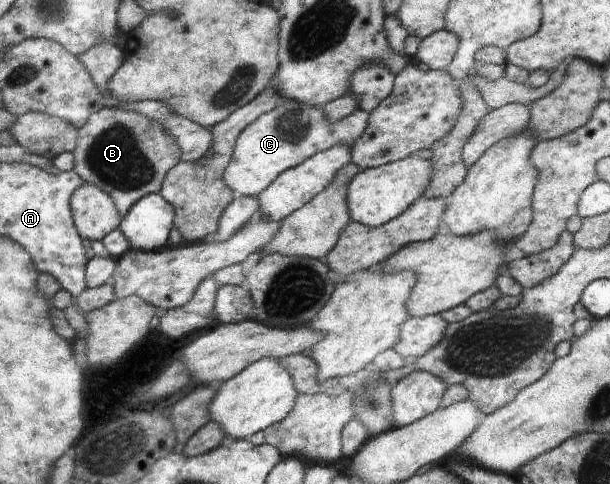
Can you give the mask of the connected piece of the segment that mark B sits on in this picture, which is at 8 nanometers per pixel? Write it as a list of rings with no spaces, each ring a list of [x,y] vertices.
[[[106,107],[80,129],[78,147],[74,149],[76,172],[86,185],[98,185],[115,198],[120,213],[126,219],[128,213],[144,197],[162,192],[164,181],[172,169],[182,165],[180,143],[150,117],[138,111]]]

